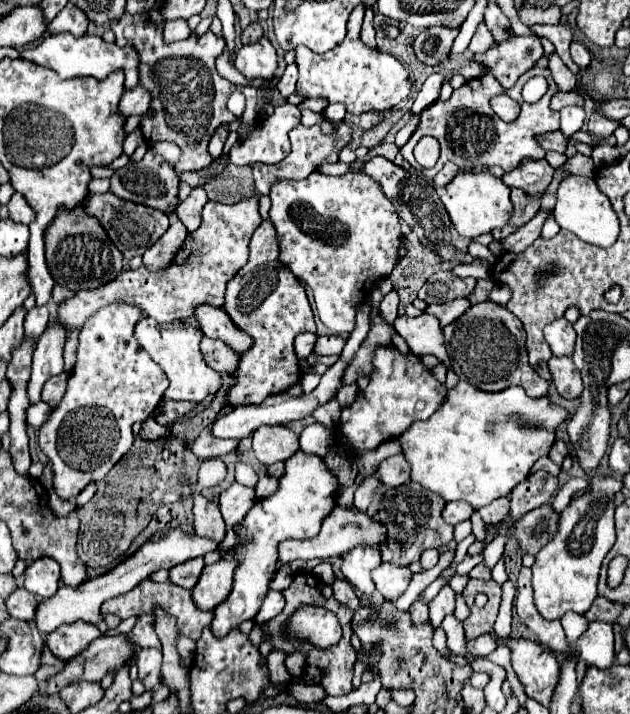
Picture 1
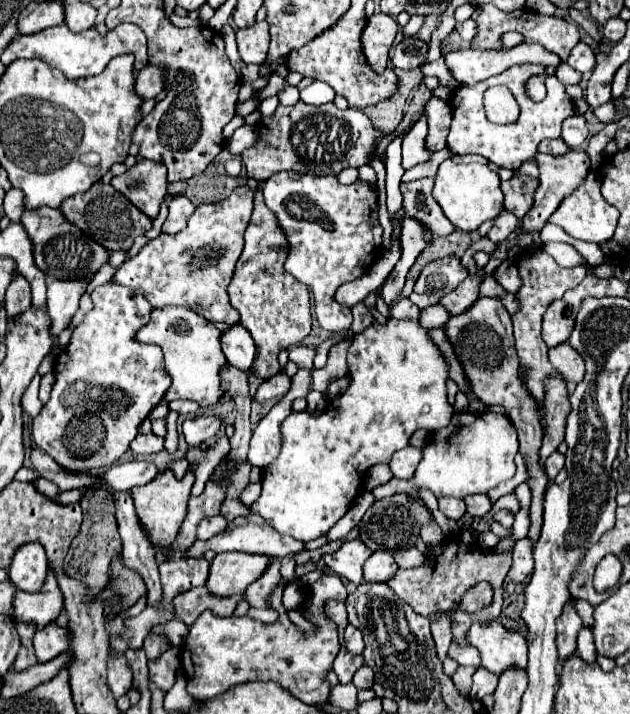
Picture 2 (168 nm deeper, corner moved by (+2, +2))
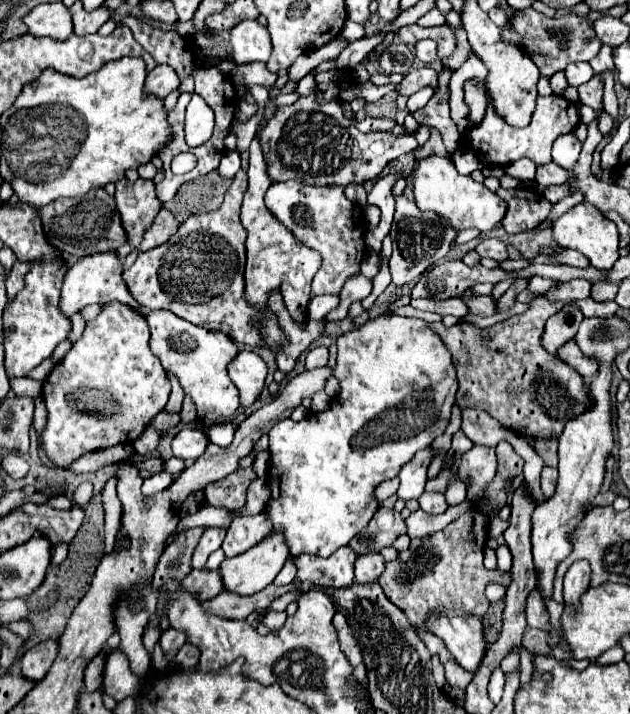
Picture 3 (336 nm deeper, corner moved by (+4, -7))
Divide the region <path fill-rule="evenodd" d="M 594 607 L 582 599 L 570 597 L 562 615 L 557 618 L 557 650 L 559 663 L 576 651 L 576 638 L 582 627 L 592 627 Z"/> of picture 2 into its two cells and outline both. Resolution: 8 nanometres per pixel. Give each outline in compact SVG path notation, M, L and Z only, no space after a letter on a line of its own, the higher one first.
M570 597L565 603L562 615L557 618L557 650L559 663L566 657L572 656L576 651L576 638L583 627L583 618L580 618L576 599Z
M577 599L575 605L577 605L580 618L583 618L583 627L592 627L594 607L582 599Z

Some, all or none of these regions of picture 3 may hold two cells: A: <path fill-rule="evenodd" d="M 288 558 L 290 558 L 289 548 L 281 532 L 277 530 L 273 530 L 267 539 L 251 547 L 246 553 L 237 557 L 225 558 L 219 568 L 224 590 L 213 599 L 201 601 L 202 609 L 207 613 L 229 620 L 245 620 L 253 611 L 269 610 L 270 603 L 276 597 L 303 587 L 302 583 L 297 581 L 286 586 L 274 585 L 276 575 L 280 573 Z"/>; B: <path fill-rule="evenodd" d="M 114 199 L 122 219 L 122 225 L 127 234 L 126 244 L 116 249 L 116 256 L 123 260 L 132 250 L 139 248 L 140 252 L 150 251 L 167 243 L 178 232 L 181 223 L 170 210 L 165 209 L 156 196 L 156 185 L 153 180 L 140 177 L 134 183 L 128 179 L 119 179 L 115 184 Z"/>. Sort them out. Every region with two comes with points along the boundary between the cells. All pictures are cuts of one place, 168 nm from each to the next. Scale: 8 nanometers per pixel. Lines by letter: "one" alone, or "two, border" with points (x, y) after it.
A: two, border (272, 583), (246, 595), (224, 590)
B: two, border (162, 205), (149, 228), (142, 236), (139, 247)

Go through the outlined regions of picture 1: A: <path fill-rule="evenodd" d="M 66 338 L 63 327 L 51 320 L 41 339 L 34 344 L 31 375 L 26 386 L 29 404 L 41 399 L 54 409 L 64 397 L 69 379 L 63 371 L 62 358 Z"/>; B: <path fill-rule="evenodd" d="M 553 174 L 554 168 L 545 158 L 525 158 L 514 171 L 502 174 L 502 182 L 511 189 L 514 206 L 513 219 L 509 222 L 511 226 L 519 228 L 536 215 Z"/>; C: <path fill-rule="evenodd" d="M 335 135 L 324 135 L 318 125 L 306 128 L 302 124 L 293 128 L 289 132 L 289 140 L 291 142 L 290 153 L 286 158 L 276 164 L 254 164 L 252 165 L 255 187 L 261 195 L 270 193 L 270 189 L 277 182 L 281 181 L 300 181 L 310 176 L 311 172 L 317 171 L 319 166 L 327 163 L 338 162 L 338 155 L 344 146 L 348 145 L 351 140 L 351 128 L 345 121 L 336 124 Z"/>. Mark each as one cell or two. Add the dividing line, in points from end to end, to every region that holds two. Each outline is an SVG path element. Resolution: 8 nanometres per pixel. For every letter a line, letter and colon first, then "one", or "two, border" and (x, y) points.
A: two, border (62, 371), (53, 375), (42, 386), (41, 398)
B: two, border (511, 189), (515, 186), (532, 195), (541, 195)
C: one

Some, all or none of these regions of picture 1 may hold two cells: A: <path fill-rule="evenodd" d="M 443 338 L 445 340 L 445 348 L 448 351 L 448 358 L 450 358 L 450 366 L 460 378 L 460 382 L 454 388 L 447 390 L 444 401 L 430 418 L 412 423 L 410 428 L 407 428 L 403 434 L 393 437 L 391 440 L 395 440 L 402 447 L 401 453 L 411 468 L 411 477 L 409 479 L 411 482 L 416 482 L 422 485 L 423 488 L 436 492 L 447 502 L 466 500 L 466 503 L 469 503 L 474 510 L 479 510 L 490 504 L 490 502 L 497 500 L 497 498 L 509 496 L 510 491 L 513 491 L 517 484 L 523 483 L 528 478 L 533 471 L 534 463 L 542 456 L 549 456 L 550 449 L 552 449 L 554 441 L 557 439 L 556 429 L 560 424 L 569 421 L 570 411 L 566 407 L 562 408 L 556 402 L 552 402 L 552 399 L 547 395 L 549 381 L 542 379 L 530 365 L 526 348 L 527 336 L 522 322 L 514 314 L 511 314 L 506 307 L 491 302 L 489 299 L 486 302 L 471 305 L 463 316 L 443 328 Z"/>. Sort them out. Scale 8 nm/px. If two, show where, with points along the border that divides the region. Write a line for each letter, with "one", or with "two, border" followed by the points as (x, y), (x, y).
A: two, border (460, 381), (486, 391), (517, 385), (527, 395), (546, 395)

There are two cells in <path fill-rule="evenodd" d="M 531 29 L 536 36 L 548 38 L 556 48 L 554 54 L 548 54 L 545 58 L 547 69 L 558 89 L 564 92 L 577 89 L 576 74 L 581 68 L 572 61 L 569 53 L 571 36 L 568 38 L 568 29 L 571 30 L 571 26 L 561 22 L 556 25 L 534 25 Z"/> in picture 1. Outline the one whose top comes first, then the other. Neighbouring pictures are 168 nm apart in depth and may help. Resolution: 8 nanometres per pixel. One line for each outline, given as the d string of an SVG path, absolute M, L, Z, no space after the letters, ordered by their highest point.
M561 22L556 25L534 25L531 27L536 36L548 38L548 40L556 48L556 55L562 59L570 71L575 75L580 72L580 69L575 62L572 61L571 54L569 53L569 43L571 36L568 38L568 29L571 26Z
M556 52L546 55L545 58L547 58L547 69L560 91L569 92L577 89L576 75L564 65Z

